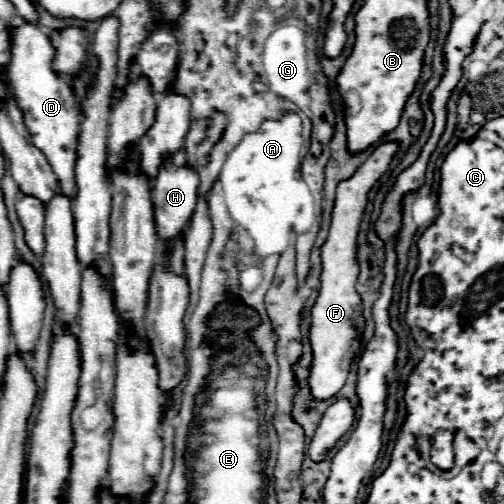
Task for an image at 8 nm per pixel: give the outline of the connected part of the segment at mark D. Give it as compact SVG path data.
M22 23L20 27L14 27L14 55L8 67L8 77L14 87L16 105L24 115L24 125L30 133L34 147L38 147L46 155L50 167L54 169L60 191L66 197L74 199L78 191L74 167L78 159L78 133L82 117L70 83L62 83L62 79L54 75L52 61L54 47L48 35L44 35L38 25Z

